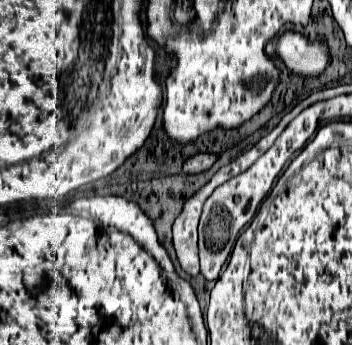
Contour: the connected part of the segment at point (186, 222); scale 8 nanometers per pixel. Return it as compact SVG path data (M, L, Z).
M223 166L211 178L211 182L207 182L195 196L191 196L185 202L183 212L179 214L179 218L173 224L173 246L175 246L175 252L177 252L177 260L183 268L183 272L187 272L189 276L197 276L200 273L198 224L201 208L203 208L205 200L211 196L211 192L217 186L221 186L223 182L227 182L229 178L231 178L231 166Z

